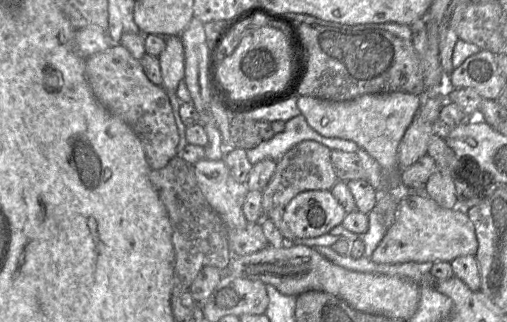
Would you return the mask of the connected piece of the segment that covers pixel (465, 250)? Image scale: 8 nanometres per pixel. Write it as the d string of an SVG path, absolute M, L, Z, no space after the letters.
M405 189L398 203L394 223L386 230L370 259L378 264L416 262L430 265L437 261L451 262L457 257L474 255L478 241L475 228L465 210L439 206L423 192Z

